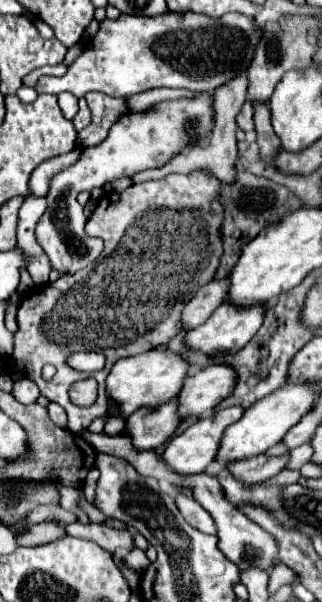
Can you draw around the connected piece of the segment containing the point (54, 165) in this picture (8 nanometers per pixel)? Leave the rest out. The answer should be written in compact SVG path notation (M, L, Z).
M79 149L69 153L69 155L61 155L57 159L49 159L45 163L41 163L29 179L29 189L31 189L31 197L45 197L45 191L49 187L49 175L53 175L53 171L61 171L61 167L67 167L69 163L75 163L79 155Z

